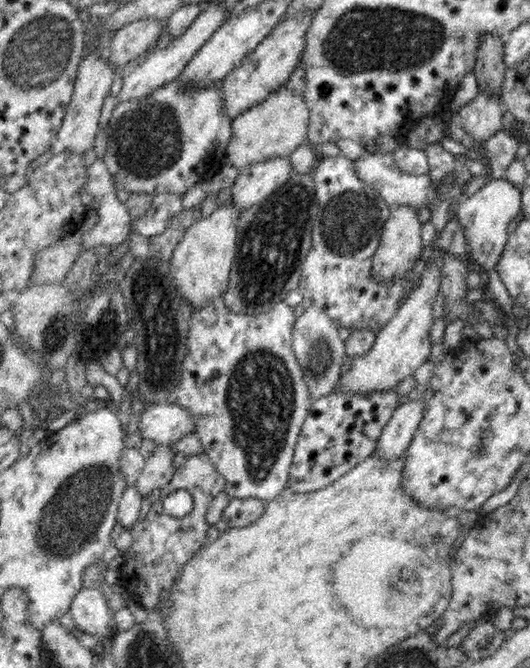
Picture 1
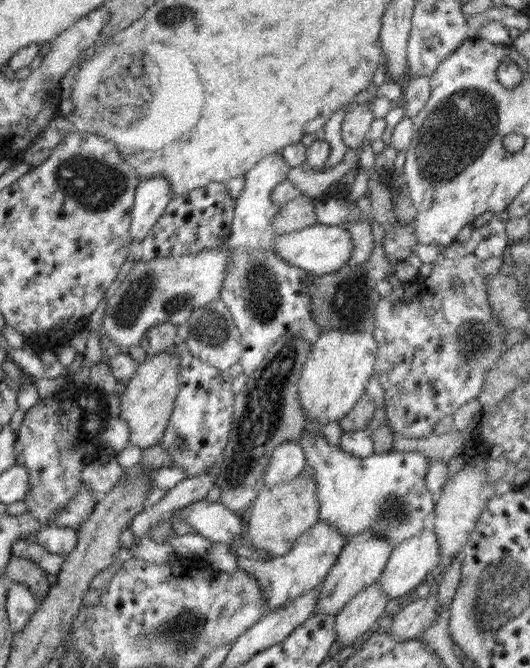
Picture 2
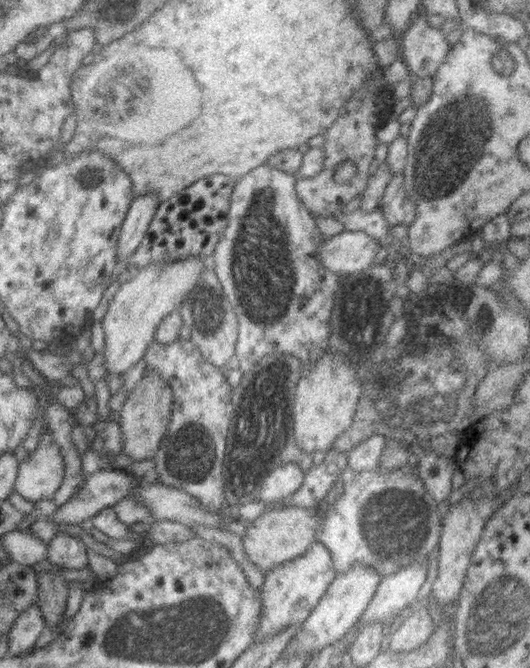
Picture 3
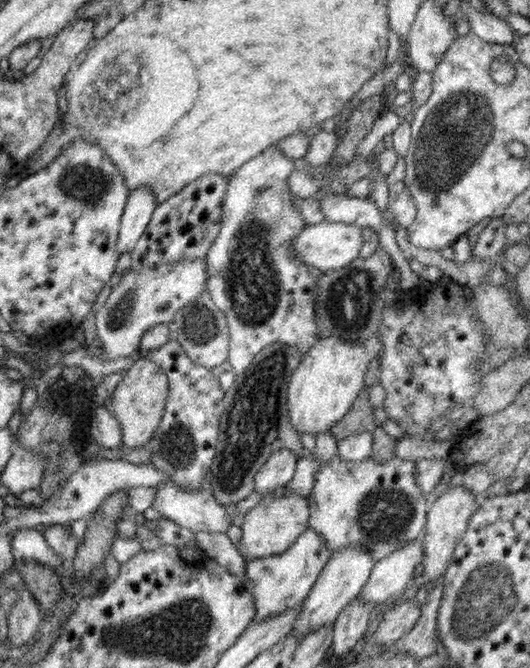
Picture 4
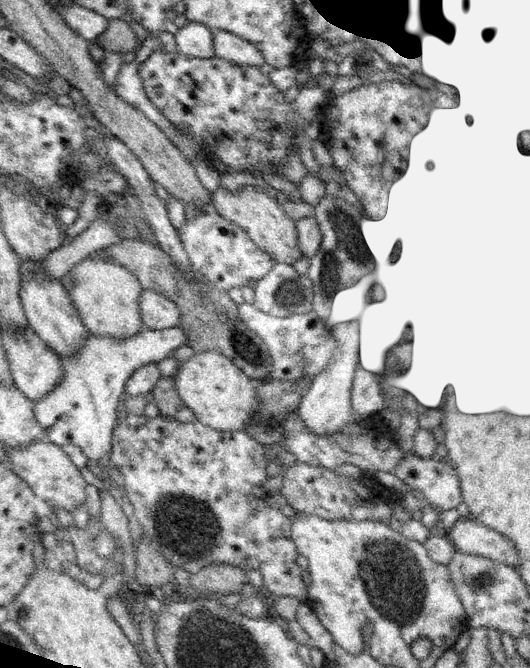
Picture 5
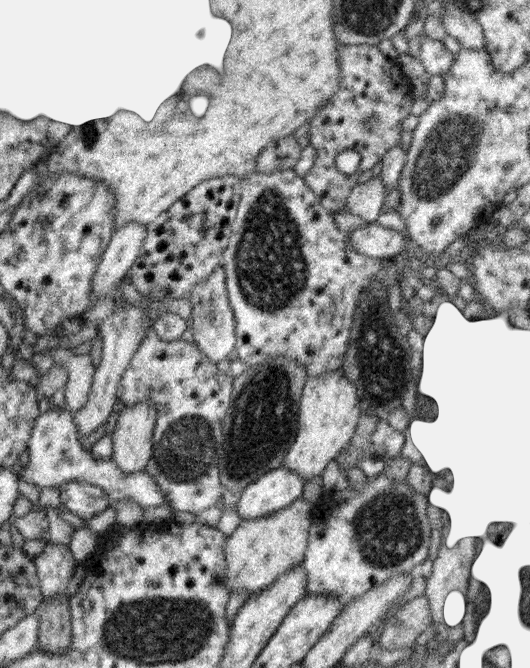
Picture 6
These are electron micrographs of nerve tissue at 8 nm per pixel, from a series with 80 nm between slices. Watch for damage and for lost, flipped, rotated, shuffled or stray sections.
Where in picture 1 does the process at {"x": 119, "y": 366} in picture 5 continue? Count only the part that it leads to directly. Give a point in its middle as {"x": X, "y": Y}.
{"x": 161, "y": 143}

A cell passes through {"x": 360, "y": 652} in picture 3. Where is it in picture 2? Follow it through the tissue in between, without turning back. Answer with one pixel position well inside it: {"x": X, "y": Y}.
{"x": 360, "y": 616}

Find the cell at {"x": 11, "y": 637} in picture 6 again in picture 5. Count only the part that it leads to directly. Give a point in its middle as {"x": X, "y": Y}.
{"x": 89, "y": 25}

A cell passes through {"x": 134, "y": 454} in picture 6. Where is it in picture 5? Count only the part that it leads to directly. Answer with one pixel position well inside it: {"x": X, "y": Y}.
{"x": 266, "y": 223}

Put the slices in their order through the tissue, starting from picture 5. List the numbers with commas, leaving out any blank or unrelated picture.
5, 2, 4, 3, 1, 6

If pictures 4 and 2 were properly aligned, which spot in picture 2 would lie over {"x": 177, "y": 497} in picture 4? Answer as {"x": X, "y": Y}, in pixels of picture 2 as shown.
{"x": 179, "y": 499}

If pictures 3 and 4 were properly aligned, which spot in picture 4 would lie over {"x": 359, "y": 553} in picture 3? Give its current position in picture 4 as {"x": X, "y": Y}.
{"x": 346, "y": 547}

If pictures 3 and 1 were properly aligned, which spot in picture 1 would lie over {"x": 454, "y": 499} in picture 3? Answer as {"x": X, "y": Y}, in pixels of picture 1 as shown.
{"x": 86, "y": 168}

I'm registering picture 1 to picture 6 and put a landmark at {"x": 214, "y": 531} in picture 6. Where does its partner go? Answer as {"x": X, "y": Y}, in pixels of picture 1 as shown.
{"x": 323, "y": 139}

